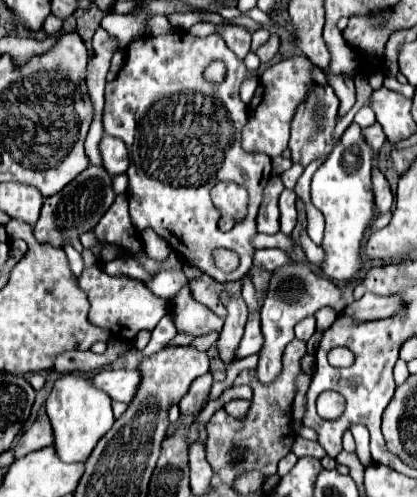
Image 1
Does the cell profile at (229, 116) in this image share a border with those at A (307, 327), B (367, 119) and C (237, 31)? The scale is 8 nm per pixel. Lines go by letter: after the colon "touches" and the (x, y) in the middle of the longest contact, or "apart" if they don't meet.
A: apart
B: apart
C: touches (229, 47)

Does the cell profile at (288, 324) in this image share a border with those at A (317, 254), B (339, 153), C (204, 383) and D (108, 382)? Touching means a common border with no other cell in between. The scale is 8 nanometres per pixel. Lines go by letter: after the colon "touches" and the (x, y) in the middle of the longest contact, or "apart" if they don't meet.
A: touches (312, 265)
B: touches (326, 276)
C: apart
D: apart

